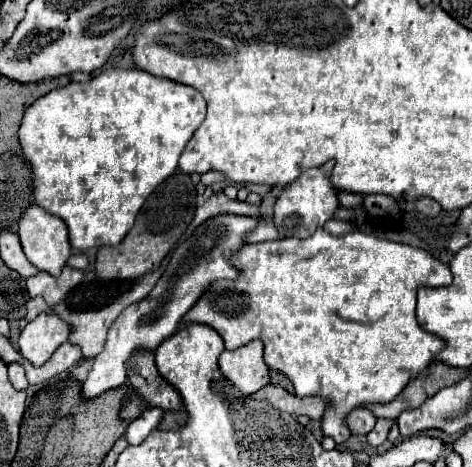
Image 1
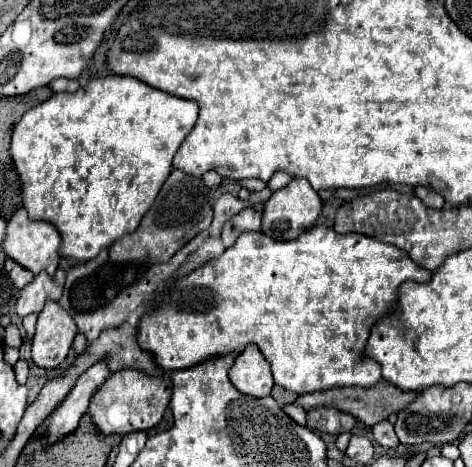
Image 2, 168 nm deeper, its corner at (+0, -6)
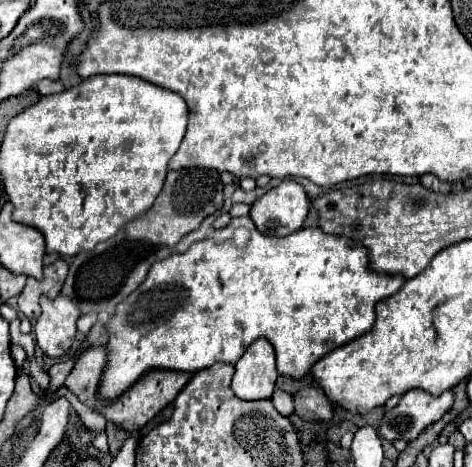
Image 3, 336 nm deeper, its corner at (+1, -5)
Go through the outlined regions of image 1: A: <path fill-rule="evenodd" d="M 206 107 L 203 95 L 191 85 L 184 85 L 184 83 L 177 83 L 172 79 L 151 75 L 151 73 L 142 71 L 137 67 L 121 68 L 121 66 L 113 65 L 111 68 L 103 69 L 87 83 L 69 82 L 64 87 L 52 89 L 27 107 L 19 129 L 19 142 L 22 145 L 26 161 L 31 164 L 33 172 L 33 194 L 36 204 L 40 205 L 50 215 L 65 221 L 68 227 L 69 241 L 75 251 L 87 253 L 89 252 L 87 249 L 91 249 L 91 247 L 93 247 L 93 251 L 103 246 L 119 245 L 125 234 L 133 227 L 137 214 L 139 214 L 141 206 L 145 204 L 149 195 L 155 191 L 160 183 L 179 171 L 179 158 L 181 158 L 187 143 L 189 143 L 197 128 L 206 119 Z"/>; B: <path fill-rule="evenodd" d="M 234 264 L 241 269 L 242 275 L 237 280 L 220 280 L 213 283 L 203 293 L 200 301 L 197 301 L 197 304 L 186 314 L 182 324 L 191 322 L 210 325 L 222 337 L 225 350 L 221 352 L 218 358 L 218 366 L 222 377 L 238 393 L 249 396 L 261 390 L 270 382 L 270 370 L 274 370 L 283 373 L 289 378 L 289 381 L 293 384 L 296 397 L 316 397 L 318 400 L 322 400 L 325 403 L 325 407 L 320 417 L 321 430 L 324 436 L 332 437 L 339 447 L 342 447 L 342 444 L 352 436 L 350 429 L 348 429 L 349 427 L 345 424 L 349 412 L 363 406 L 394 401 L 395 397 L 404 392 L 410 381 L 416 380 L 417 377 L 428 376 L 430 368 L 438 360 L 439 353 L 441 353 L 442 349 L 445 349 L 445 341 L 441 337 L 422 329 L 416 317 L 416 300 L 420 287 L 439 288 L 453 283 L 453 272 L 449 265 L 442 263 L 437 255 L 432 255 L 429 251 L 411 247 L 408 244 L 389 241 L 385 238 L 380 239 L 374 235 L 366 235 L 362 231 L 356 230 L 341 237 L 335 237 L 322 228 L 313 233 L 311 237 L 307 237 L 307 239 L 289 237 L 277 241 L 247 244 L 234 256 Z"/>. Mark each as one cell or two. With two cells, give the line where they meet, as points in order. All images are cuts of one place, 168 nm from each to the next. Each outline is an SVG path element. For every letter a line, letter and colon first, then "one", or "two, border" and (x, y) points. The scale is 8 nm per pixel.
A: one
B: two, border (225, 349), (234, 348), (247, 341), (258, 339), (263, 346), (263, 359), (269, 370)

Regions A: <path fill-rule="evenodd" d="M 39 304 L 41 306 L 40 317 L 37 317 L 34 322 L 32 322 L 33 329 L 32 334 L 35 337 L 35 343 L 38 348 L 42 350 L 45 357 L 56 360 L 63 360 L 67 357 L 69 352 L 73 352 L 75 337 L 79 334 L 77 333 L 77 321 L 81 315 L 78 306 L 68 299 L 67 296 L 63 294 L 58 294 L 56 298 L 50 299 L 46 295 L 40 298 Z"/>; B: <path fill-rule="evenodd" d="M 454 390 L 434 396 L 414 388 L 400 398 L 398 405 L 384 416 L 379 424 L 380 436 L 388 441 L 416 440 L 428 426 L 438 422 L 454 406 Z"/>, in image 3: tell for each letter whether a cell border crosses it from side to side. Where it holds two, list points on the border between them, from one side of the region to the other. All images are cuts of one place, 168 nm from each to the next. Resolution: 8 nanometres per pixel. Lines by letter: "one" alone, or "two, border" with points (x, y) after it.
A: one
B: one

